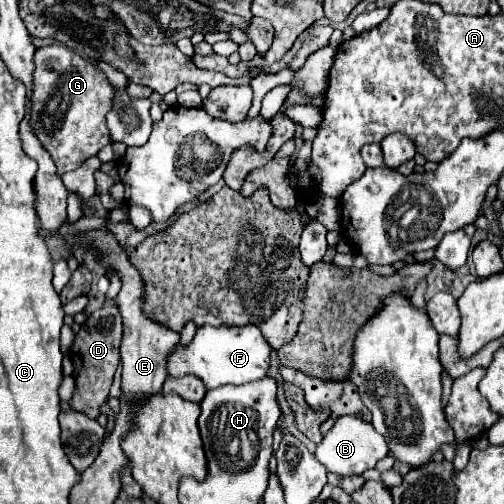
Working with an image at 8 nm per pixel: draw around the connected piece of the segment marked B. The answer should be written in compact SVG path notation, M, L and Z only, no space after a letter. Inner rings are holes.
M342 416L336 420L334 428L324 436L324 440L316 448L316 460L326 466L328 472L338 476L354 476L362 474L376 466L378 460L382 460L388 454L388 444L382 434L378 434L368 422L364 422L358 416Z

